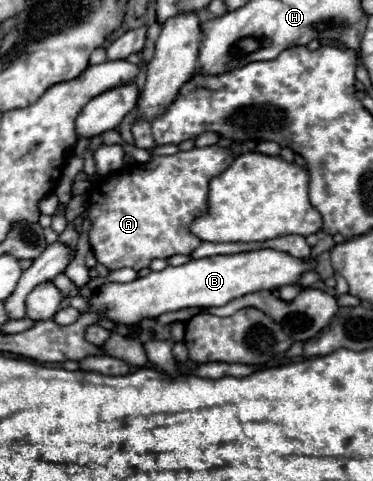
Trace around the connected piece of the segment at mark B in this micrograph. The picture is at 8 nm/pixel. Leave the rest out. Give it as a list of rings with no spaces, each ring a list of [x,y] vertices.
[[[256,250],[234,256],[210,256],[190,260],[184,266],[168,266],[162,272],[150,272],[144,278],[136,278],[126,284],[102,284],[92,296],[94,310],[108,310],[108,318],[114,324],[138,324],[142,318],[156,318],[164,312],[182,308],[210,308],[224,306],[234,298],[242,298],[252,292],[278,290],[300,280],[308,270],[316,268],[316,260],[300,260],[280,250]]]

